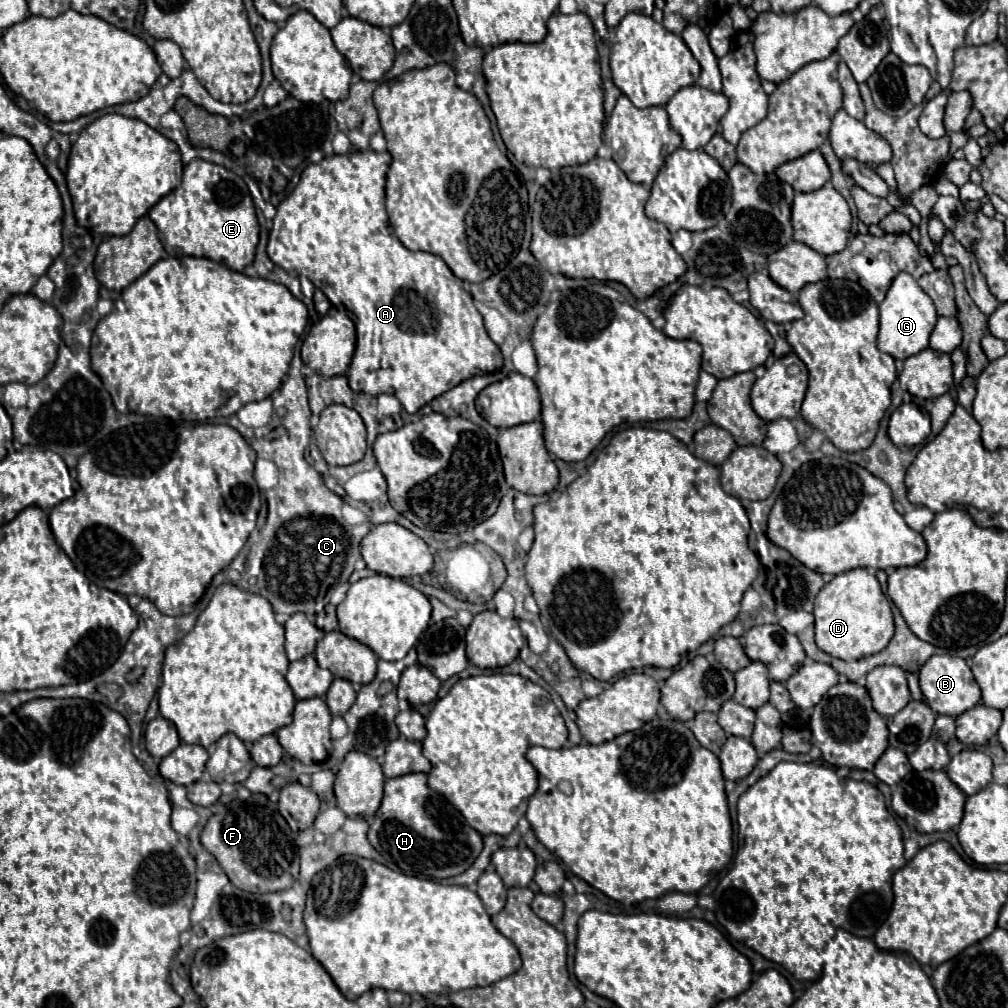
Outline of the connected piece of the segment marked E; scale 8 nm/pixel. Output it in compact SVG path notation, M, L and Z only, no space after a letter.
M204 159L188 163L180 187L162 197L148 215L164 235L166 243L180 255L206 257L240 273L254 261L258 219L250 191L242 177L222 165Z

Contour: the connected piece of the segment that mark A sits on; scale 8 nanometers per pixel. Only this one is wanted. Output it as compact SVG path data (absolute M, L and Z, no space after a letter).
M350 151L348 155L332 155L332 157L326 157L326 159L322 159L320 163L314 163L314 165L308 165L304 171L302 171L302 175L300 175L300 183L294 187L294 191L290 193L290 197L286 197L276 207L276 217L274 217L274 227L272 227L272 231L270 231L270 239L268 239L268 257L278 265L278 267L282 267L284 271L288 271L288 273L296 273L296 275L304 275L304 277L308 277L320 291L324 291L324 295L330 299L330 303L334 305L334 307L344 307L346 311L350 311L350 315L352 315L352 319L354 319L354 325L356 325L356 333L358 333L358 341L356 341L356 353L354 353L354 357L352 357L352 363L350 363L350 371L348 371L348 383L350 383L350 387L352 387L352 391L358 391L358 387L360 387L360 391L362 393L370 393L370 395L380 395L380 393L390 393L390 395L394 395L394 397L398 397L398 401L402 403L402 407L408 411L408 413L416 413L424 403L430 403L434 397L438 397L438 395L442 395L444 391L448 391L448 389L452 389L454 385L458 385L458 383L462 383L464 379L470 379L470 377L474 377L474 375L486 375L486 373L492 373L492 371L496 371L496 369L500 369L502 367L502 355L500 355L501 346L504 346L504 341L502 341L502 345L496 345L490 337L488 337L488 333L486 333L486 327L484 329L484 317L482 323L482 311L480 311L480 307L488 307L488 305L484 305L482 301L476 301L474 297L472 297L470 293L470 285L472 283L464 281L463 289L462 289L462 281L448 269L448 265L440 259L440 257L436 257L434 253L426 253L426 251L416 251L416 253L412 253L412 251L408 251L408 249L404 249L402 247L402 243L394 237L394 233L392 233L392 227L390 227L390 223L388 223L388 215L386 215L386 209L384 209L384 183L386 183L386 171L388 171L388 165L390 165L390 161L392 161L392 157L390 157L390 153L374 153L374 151Z

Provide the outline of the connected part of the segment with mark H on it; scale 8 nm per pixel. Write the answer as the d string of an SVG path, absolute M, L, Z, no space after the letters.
M424 773L386 779L384 799L370 823L368 841L384 859L394 861L402 873L420 879L460 875L482 851L482 835L466 825L458 809L426 785Z

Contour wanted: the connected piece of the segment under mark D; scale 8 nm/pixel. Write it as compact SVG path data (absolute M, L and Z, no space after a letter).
M852 569L826 583L814 601L816 645L838 659L854 661L882 651L894 635L892 611L878 579L866 569Z

